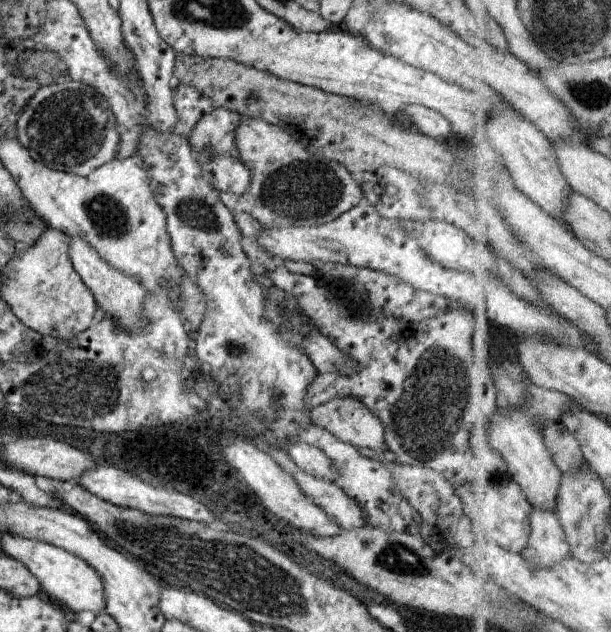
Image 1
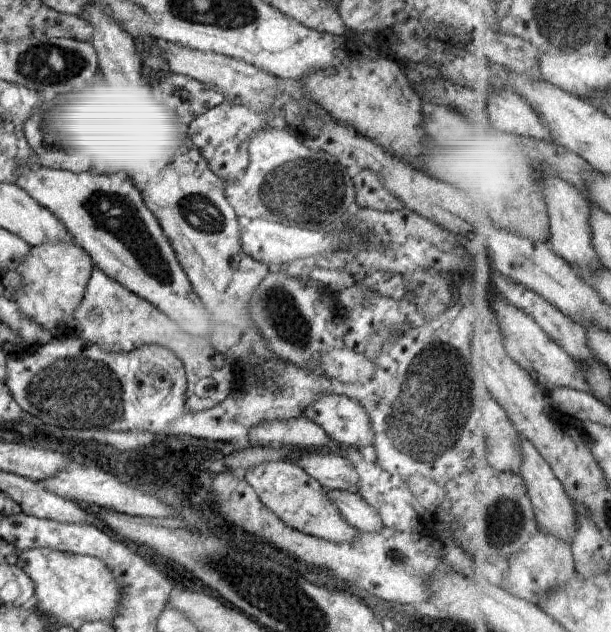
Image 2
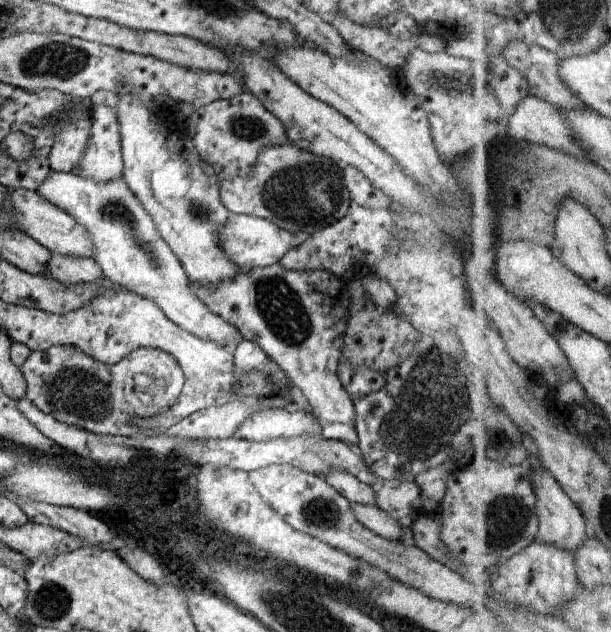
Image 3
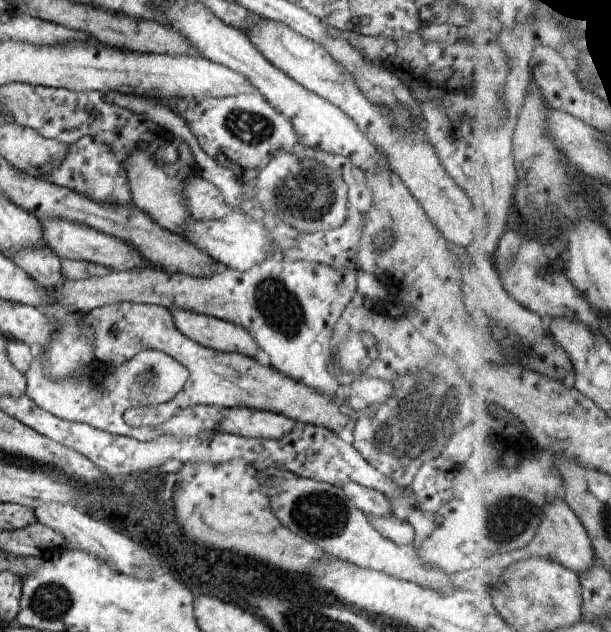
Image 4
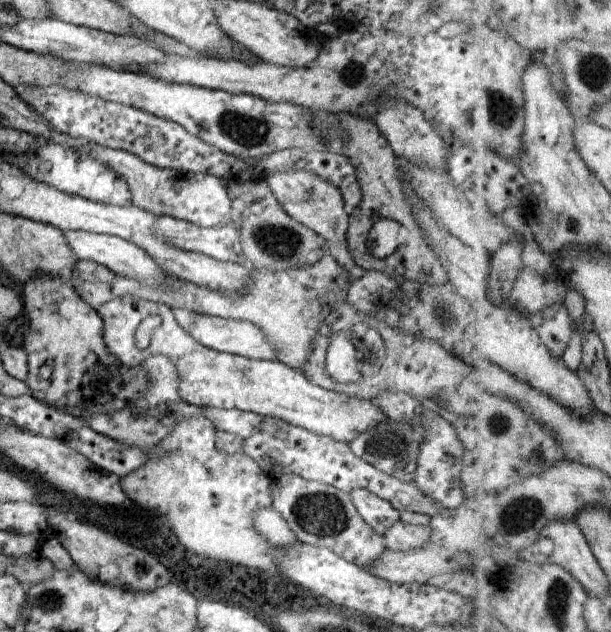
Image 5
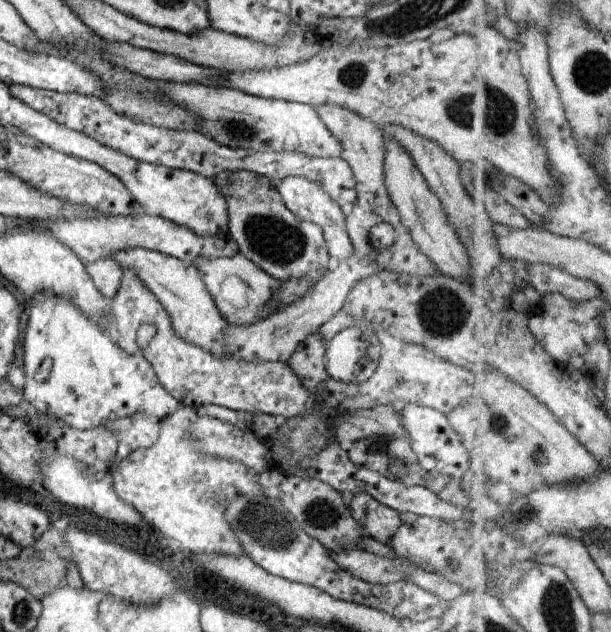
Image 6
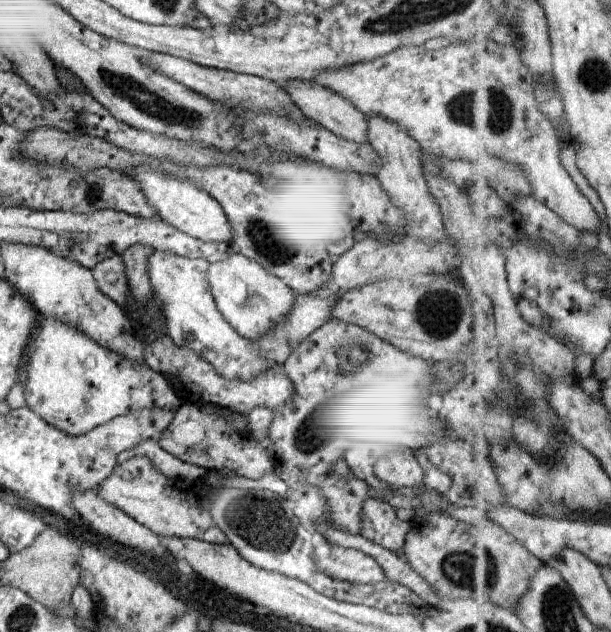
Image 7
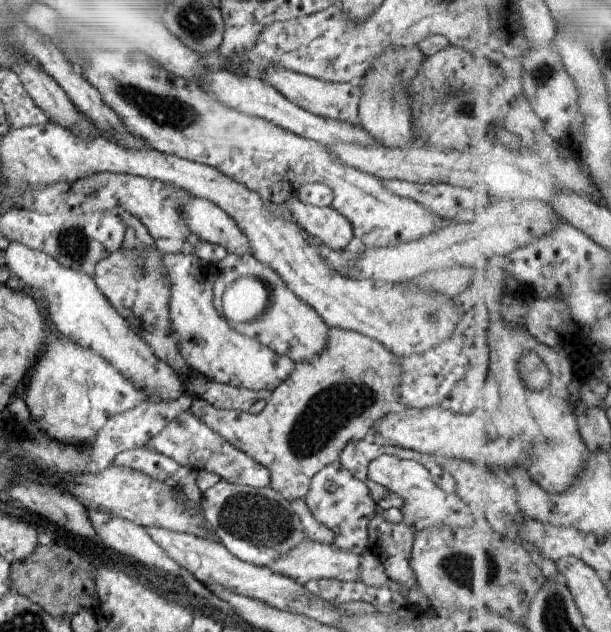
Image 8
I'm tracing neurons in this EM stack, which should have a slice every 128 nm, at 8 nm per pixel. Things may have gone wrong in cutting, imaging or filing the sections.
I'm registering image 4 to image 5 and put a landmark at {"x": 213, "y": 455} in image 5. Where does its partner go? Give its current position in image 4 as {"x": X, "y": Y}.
{"x": 213, "y": 455}

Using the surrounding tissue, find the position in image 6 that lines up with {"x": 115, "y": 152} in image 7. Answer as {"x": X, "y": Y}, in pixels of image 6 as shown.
{"x": 115, "y": 152}

